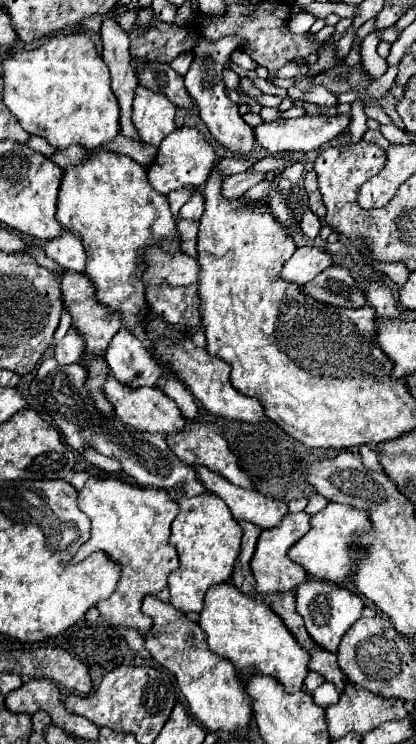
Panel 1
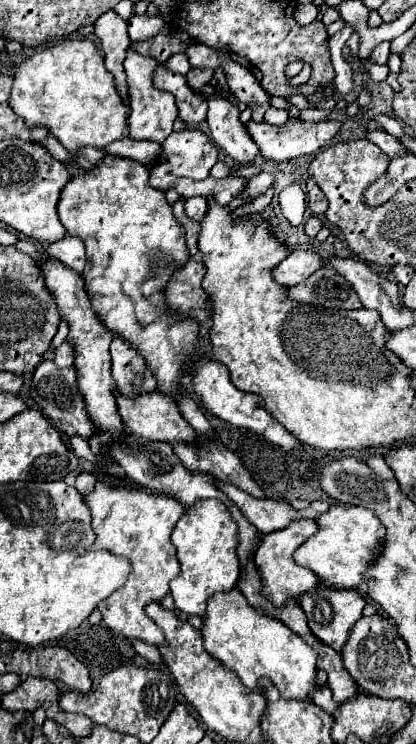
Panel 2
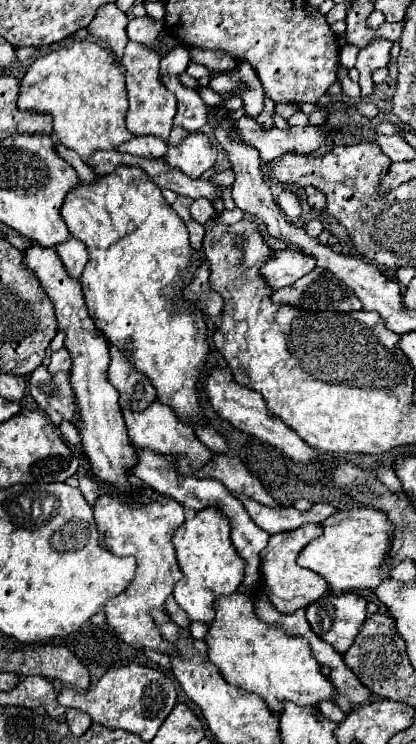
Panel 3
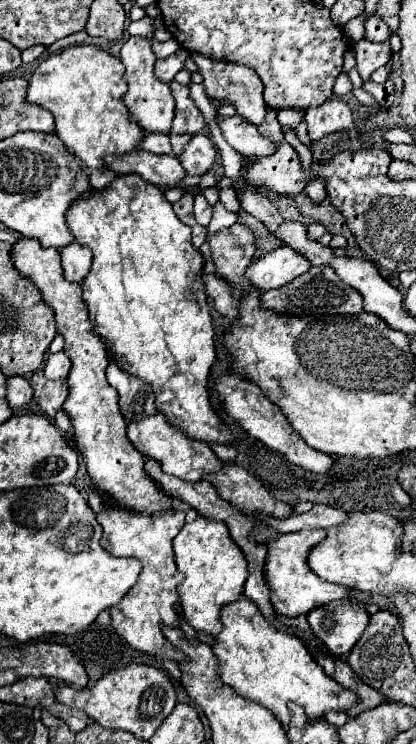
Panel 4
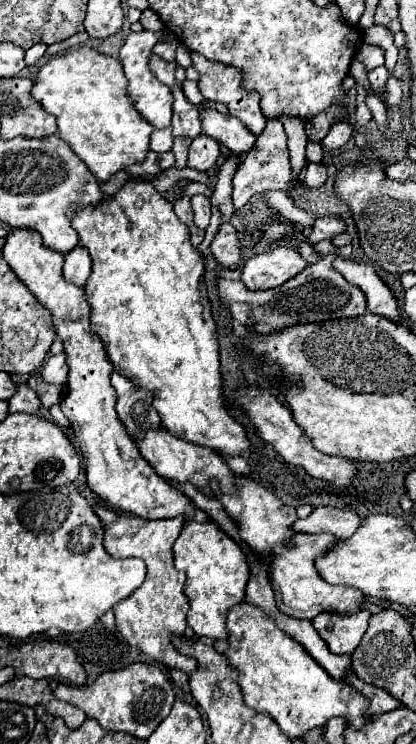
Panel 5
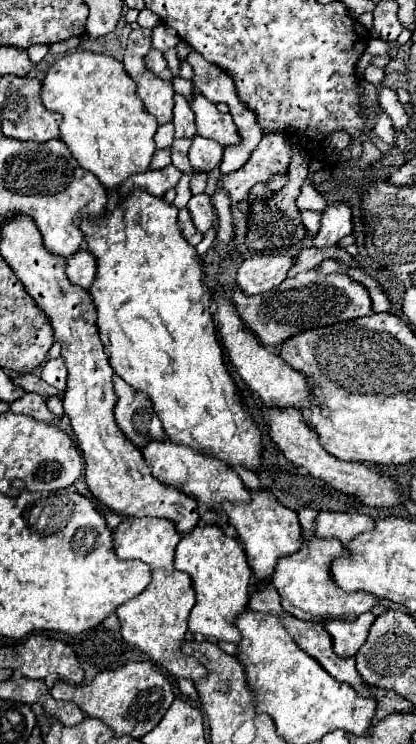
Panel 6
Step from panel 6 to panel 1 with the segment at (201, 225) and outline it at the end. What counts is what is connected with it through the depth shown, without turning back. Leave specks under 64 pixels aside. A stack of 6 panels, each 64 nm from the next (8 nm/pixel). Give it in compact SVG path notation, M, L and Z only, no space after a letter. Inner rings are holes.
M194 192L192 198L180 208L180 216L190 220L200 220L202 212L204 212L204 196L200 192Z

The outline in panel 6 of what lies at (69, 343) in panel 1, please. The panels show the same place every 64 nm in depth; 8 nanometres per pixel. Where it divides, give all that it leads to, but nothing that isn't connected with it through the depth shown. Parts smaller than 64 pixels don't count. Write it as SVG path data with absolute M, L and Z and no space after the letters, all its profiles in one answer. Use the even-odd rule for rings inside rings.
M50 358L42 368L42 380L54 386L60 394L66 390L66 366L62 358Z

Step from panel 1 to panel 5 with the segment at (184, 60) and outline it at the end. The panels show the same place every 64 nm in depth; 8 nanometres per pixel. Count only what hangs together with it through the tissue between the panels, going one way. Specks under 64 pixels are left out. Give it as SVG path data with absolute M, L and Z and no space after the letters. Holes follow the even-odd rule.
M152 54L150 56L150 70L154 72L154 76L164 82L166 86L174 86L174 64L162 60L158 54Z

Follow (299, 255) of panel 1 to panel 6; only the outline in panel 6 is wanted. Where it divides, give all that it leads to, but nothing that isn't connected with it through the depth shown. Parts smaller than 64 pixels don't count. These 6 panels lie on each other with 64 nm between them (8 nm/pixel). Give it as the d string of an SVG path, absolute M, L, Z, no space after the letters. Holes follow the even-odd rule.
M268 254L268 256L252 256L242 262L238 268L238 288L246 296L264 294L276 288L284 278L288 268L292 266L292 256L288 254Z

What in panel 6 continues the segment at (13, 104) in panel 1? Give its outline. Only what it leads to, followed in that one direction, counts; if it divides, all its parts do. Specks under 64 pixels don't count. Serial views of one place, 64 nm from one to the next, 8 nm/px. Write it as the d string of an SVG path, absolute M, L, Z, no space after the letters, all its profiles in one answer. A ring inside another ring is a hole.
M94 52L66 54L62 60L48 68L46 78L42 82L42 100L48 110L62 114L64 120L60 124L60 138L64 140L72 156L84 170L92 172L108 192L118 190L118 186L130 176L150 170L150 162L156 150L154 134L158 122L152 114L146 112L144 102L136 94L136 82L130 78L124 64L116 58Z

